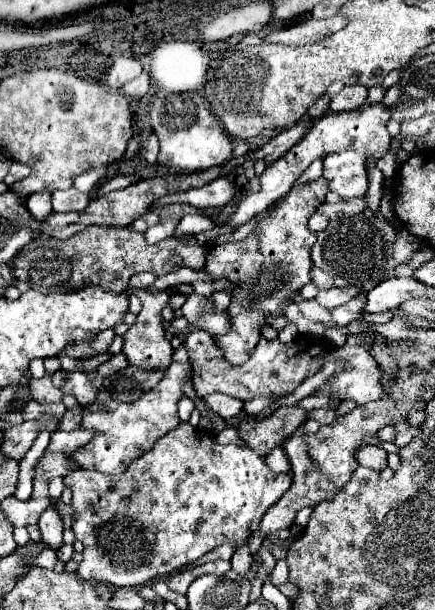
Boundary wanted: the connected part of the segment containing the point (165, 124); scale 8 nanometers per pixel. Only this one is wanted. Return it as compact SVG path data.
M181 92L155 98L151 108L151 128L155 130L161 142L157 160L159 166L173 168L183 174L207 170L211 166L221 166L233 150L231 138L209 110L207 100L201 92Z

